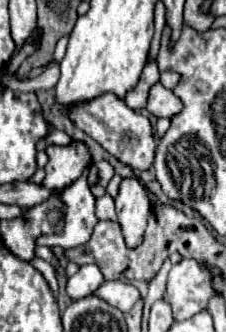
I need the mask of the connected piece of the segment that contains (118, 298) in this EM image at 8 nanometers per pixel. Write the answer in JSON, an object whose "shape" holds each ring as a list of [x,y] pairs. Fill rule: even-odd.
{"shape":[[[103,282],[95,292],[97,298],[103,298],[107,304],[119,308],[121,312],[129,312],[133,304],[139,300],[139,290],[127,282]]]}

